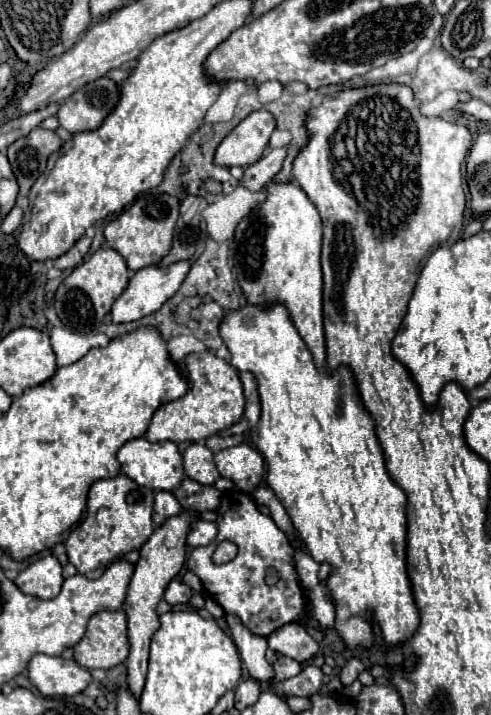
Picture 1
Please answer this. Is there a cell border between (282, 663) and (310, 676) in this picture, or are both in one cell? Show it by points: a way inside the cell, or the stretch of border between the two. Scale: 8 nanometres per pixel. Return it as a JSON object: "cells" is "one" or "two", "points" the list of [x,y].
{"cells":"two","points":[[273,687],[276,684],[278,684],[278,682],[283,682],[284,680],[289,680],[290,678],[297,676],[303,670],[304,666]]}

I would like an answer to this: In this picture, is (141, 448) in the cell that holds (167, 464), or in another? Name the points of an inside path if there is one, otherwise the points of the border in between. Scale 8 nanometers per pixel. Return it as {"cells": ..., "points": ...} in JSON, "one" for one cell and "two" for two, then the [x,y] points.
{"cells":"one","points":[[167,465],[144,454]]}

